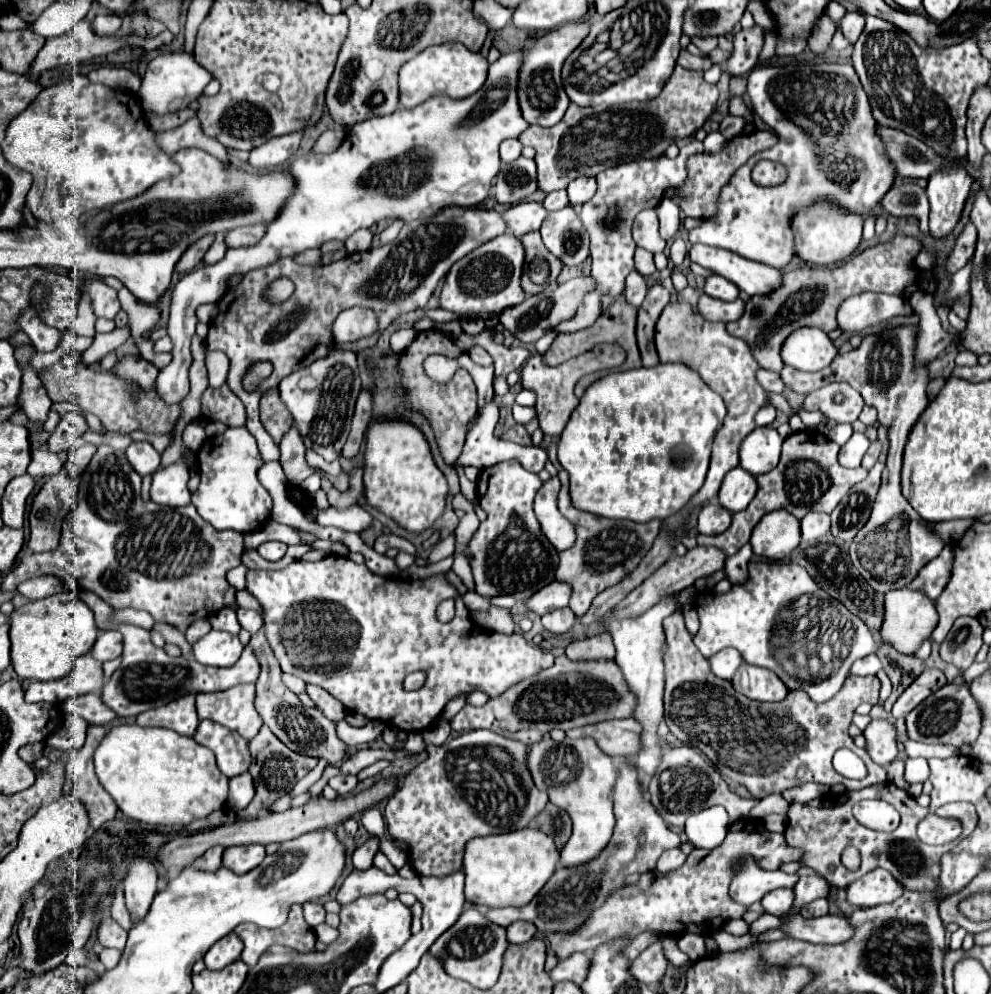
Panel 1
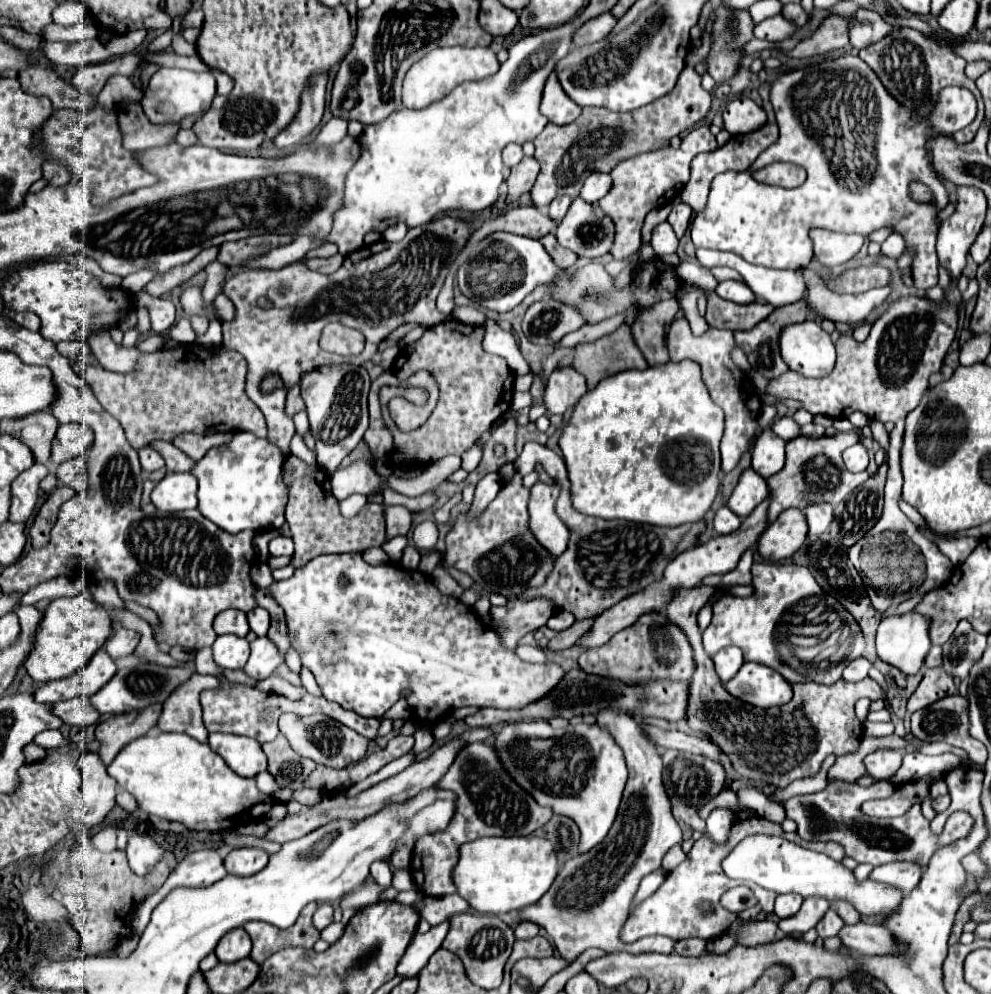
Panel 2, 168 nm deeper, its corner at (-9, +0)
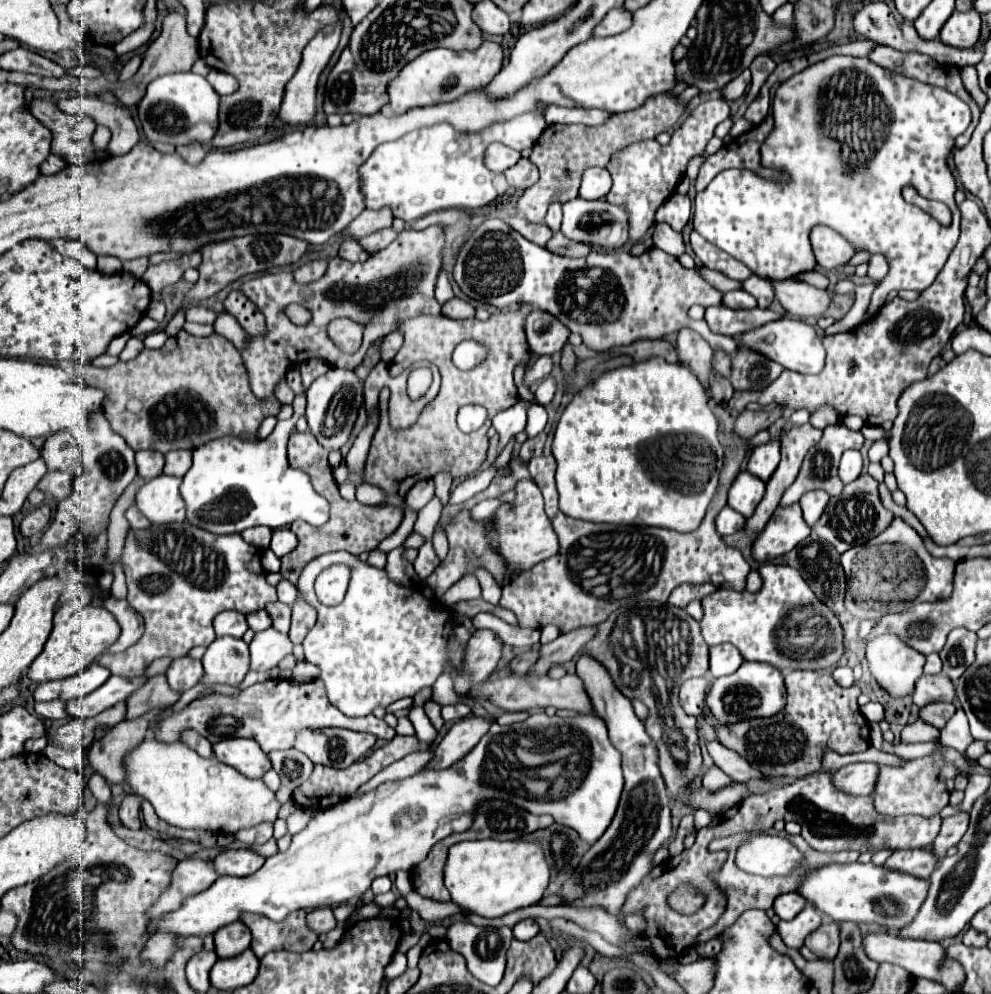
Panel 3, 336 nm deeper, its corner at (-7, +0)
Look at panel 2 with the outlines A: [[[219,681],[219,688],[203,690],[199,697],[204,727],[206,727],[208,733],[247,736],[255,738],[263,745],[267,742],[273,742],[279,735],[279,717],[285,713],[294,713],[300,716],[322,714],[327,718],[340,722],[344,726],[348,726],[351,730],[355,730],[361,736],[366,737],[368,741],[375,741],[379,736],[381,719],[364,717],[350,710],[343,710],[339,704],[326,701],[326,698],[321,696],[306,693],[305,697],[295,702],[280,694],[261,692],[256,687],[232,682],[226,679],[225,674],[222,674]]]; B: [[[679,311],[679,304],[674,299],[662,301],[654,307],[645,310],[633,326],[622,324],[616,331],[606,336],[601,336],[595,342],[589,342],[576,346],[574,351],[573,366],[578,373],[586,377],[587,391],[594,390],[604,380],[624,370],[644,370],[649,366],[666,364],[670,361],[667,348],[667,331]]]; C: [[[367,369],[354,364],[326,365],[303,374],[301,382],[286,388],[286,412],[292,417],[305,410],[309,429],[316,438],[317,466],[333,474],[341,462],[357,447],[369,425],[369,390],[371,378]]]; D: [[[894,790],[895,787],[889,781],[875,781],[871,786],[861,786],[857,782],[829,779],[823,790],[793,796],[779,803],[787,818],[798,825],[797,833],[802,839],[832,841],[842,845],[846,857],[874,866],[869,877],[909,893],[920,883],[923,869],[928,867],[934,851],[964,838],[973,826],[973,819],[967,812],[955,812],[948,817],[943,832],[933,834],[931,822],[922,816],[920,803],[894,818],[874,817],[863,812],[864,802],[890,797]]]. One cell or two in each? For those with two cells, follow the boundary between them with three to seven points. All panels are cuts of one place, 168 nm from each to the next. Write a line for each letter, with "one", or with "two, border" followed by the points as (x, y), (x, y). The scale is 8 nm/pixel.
A: one
B: two, border (631, 327), (630, 338), (649, 365)
C: two, border (301, 382), (300, 394), (305, 409)
D: two, border (874, 867), (884, 862), (908, 860), (915, 861), (923, 868)

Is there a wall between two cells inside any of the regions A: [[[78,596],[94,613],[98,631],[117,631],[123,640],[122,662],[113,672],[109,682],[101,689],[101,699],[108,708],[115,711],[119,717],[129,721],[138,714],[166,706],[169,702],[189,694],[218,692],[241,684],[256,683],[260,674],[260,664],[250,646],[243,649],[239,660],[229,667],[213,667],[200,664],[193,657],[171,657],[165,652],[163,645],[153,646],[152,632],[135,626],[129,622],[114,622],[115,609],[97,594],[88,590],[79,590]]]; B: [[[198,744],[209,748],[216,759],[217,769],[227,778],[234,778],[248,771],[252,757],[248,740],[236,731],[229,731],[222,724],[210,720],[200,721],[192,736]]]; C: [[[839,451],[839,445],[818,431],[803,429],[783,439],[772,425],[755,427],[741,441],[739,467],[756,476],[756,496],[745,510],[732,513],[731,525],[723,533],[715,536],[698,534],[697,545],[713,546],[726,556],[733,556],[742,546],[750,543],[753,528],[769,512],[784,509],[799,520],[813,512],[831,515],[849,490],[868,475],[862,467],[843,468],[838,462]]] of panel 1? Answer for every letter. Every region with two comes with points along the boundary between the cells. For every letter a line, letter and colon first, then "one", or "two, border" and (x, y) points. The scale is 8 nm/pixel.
A: one
B: one
C: two, border (784, 439), (781, 444), (779, 461), (776, 465), (756, 476)

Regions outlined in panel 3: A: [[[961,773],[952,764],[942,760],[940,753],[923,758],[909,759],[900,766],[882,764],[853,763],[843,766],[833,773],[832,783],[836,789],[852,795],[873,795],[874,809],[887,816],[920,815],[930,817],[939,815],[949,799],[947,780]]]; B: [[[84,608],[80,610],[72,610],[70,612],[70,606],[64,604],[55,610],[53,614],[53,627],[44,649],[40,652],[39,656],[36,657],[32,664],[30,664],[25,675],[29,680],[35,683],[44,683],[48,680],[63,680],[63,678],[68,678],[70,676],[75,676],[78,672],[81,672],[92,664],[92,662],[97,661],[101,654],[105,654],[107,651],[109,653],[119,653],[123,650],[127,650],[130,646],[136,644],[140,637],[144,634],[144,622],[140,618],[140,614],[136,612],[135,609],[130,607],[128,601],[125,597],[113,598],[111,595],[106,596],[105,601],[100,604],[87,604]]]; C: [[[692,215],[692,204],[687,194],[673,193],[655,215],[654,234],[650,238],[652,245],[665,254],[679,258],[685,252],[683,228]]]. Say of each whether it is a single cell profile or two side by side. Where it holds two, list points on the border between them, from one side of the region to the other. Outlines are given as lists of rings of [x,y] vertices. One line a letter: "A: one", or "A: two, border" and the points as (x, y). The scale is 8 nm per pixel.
A: two, border (879, 765), (879, 773), (876, 776), (873, 794)
B: two, border (101, 603), (117, 622), (120, 629), (119, 635), (107, 648), (108, 650)
C: two, border (655, 223), (665, 222), (680, 232)

